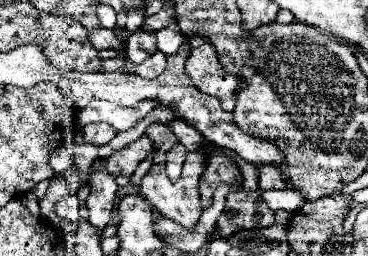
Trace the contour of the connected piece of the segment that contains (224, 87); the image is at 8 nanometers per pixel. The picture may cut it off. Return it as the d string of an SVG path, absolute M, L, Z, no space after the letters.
M209 42L191 52L185 64L185 72L189 74L197 90L219 98L223 110L233 112L237 92L243 88L243 82L239 82L239 76L223 72L217 60L217 52Z

